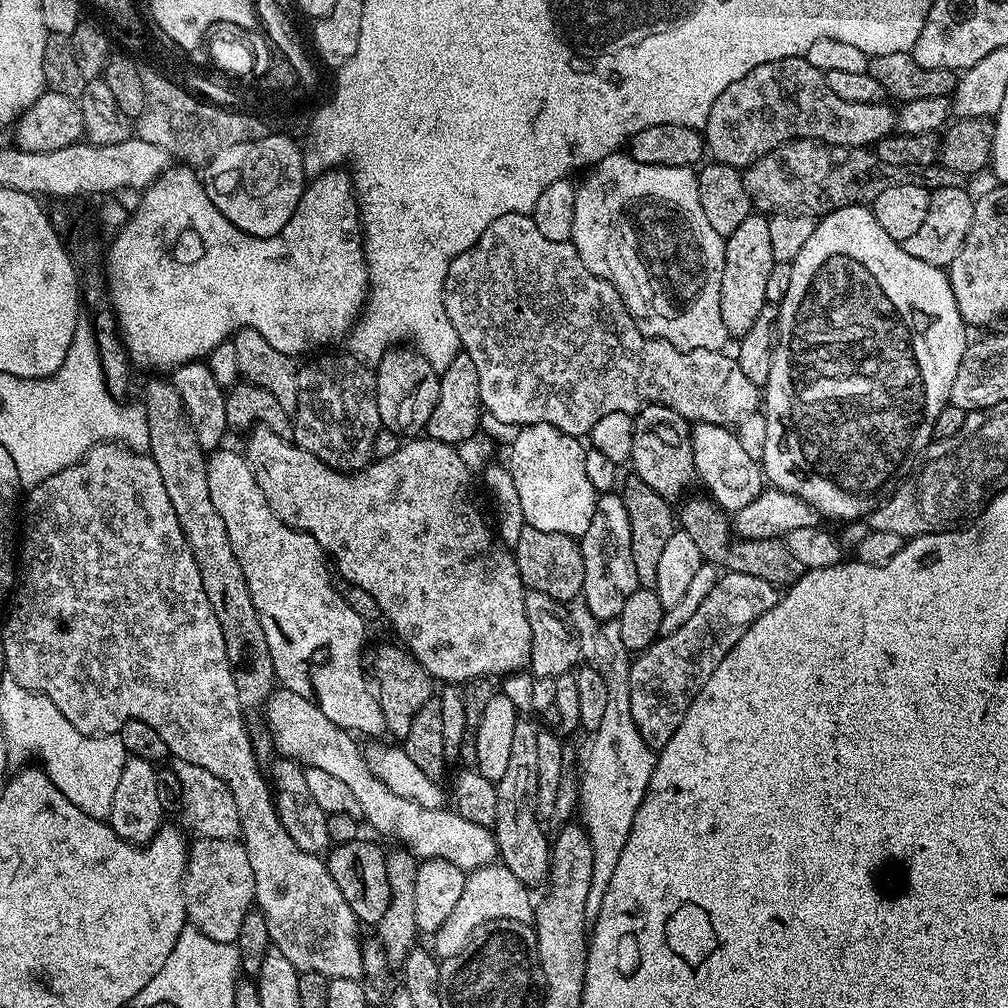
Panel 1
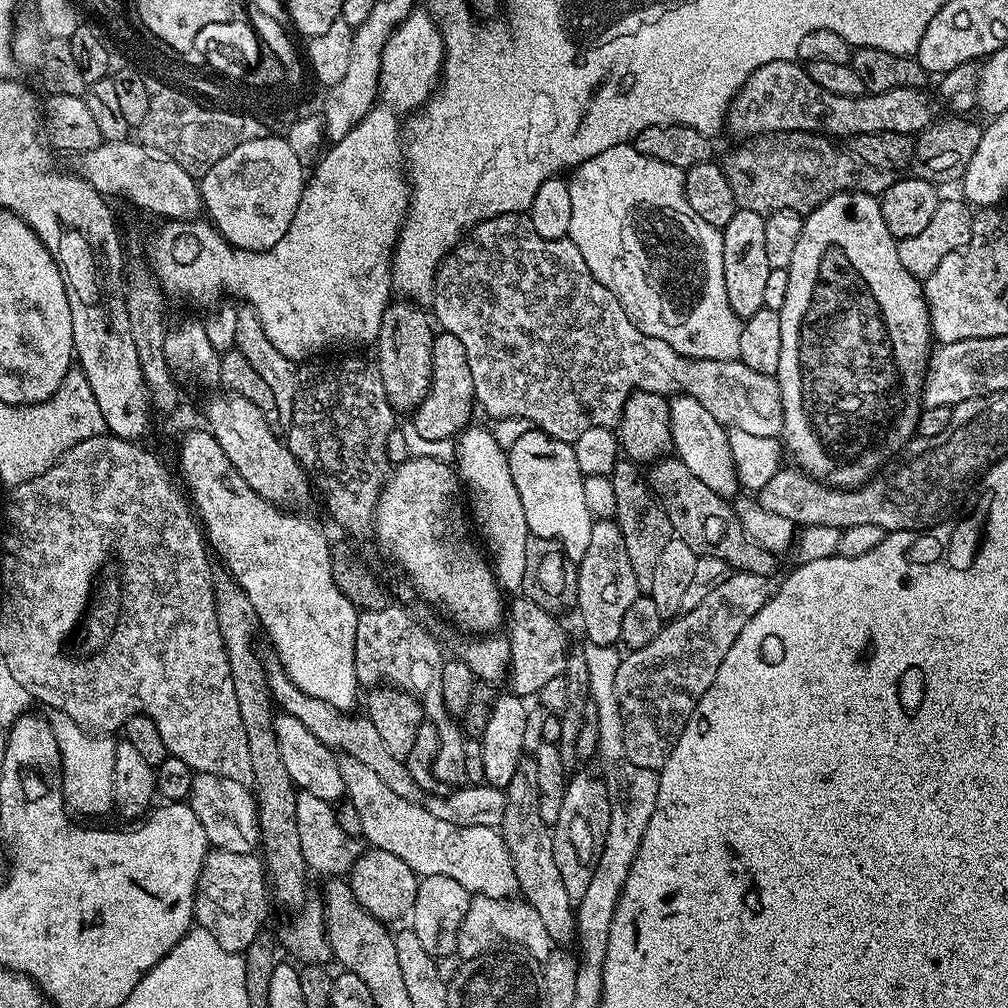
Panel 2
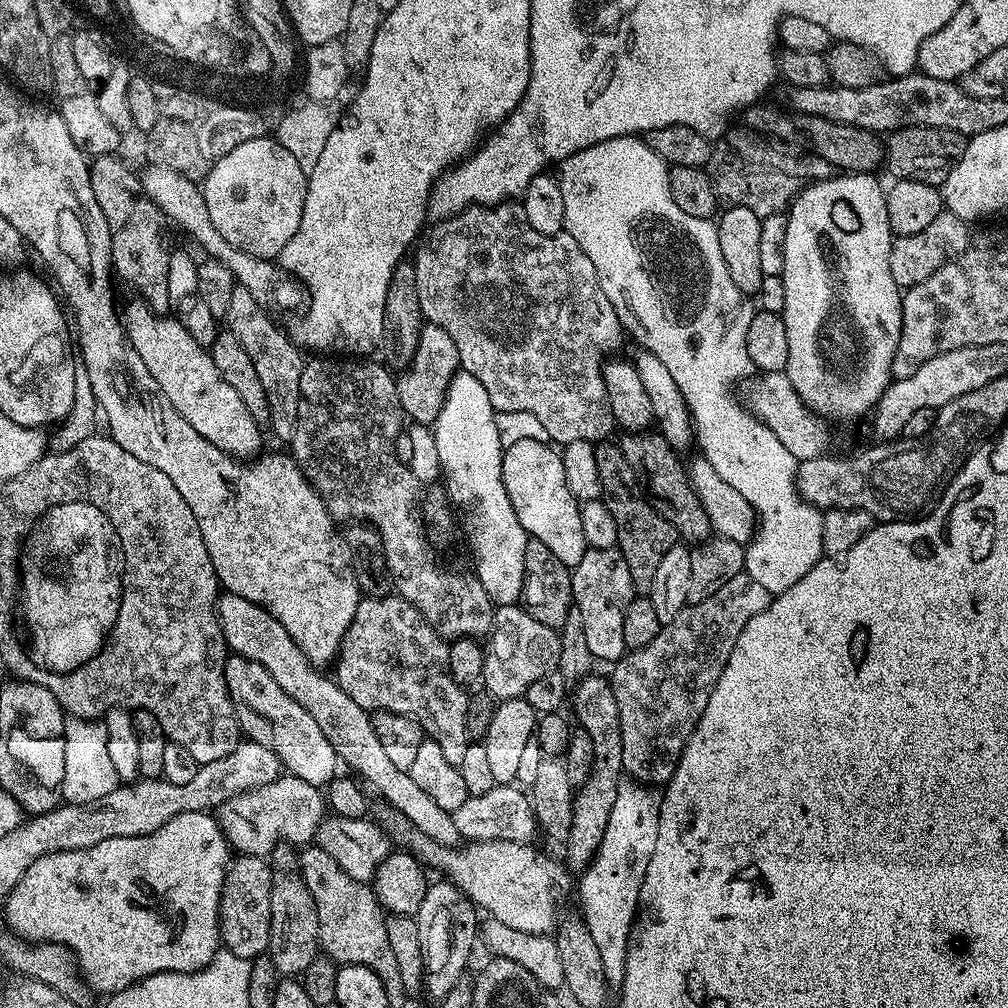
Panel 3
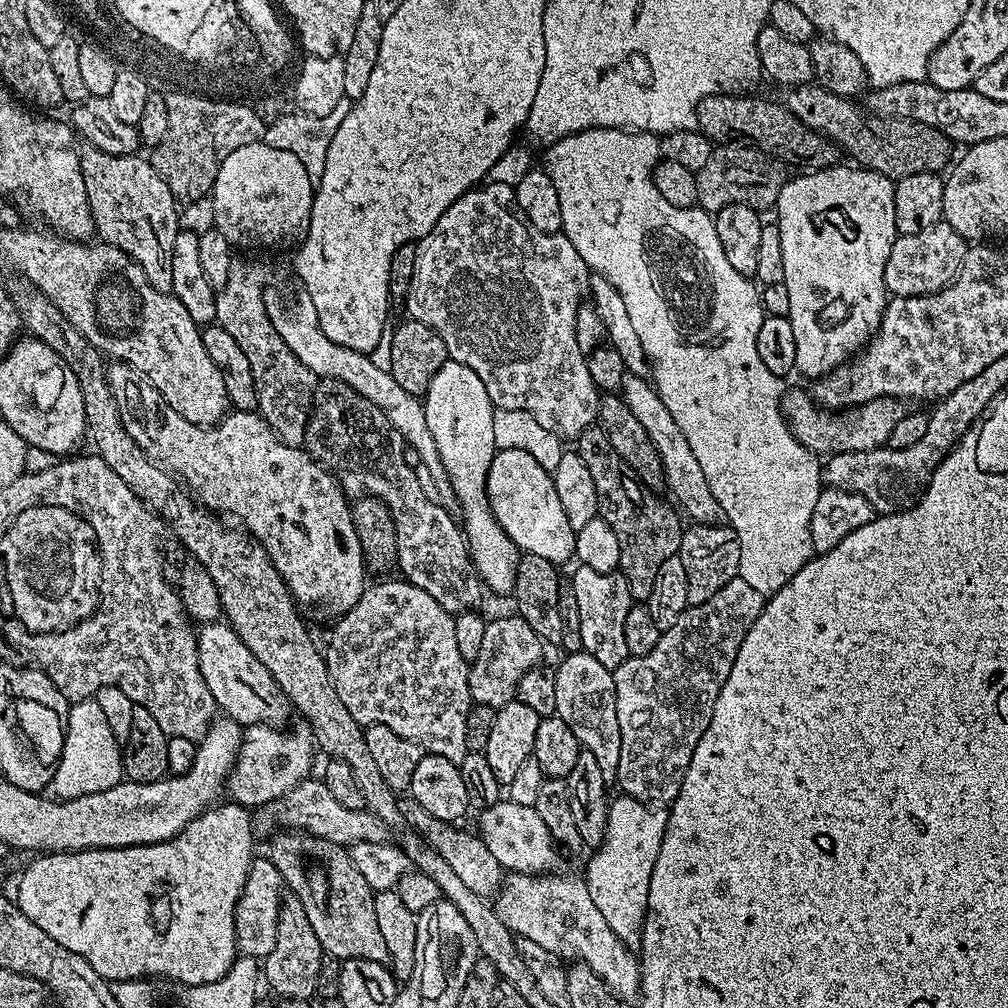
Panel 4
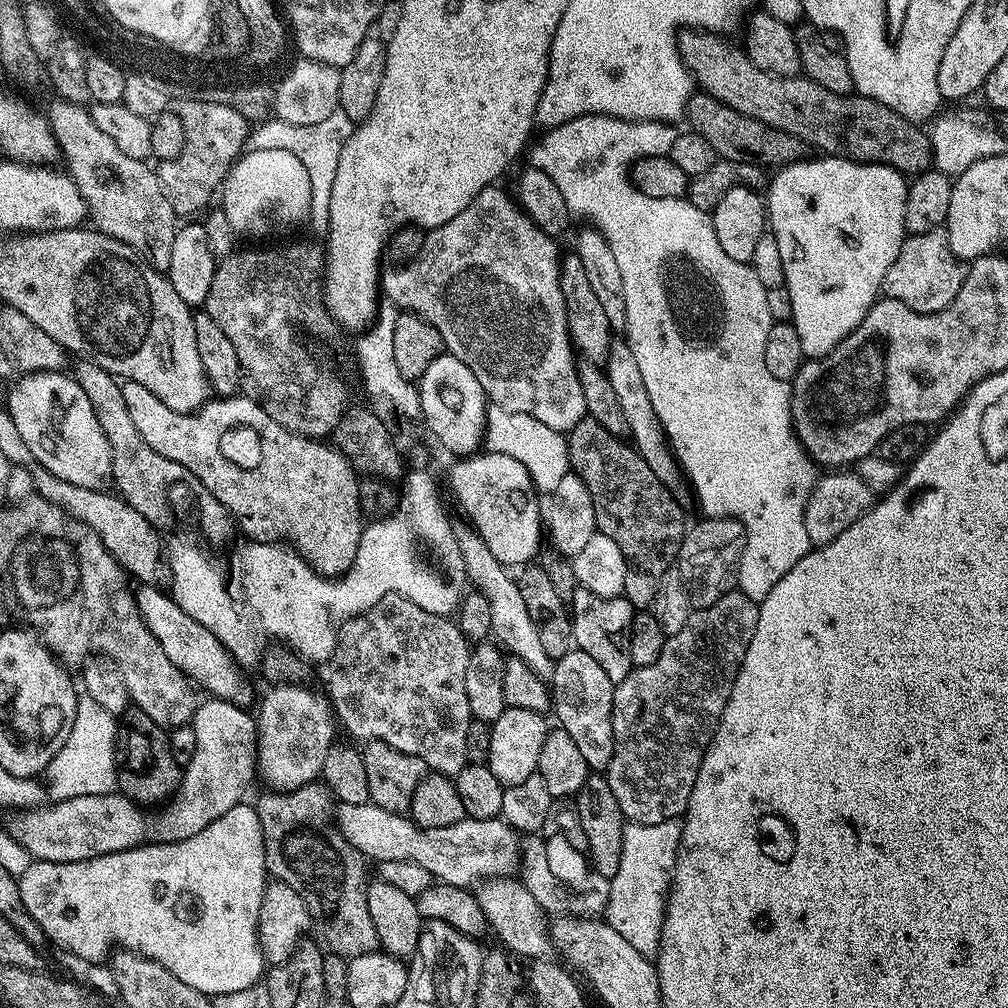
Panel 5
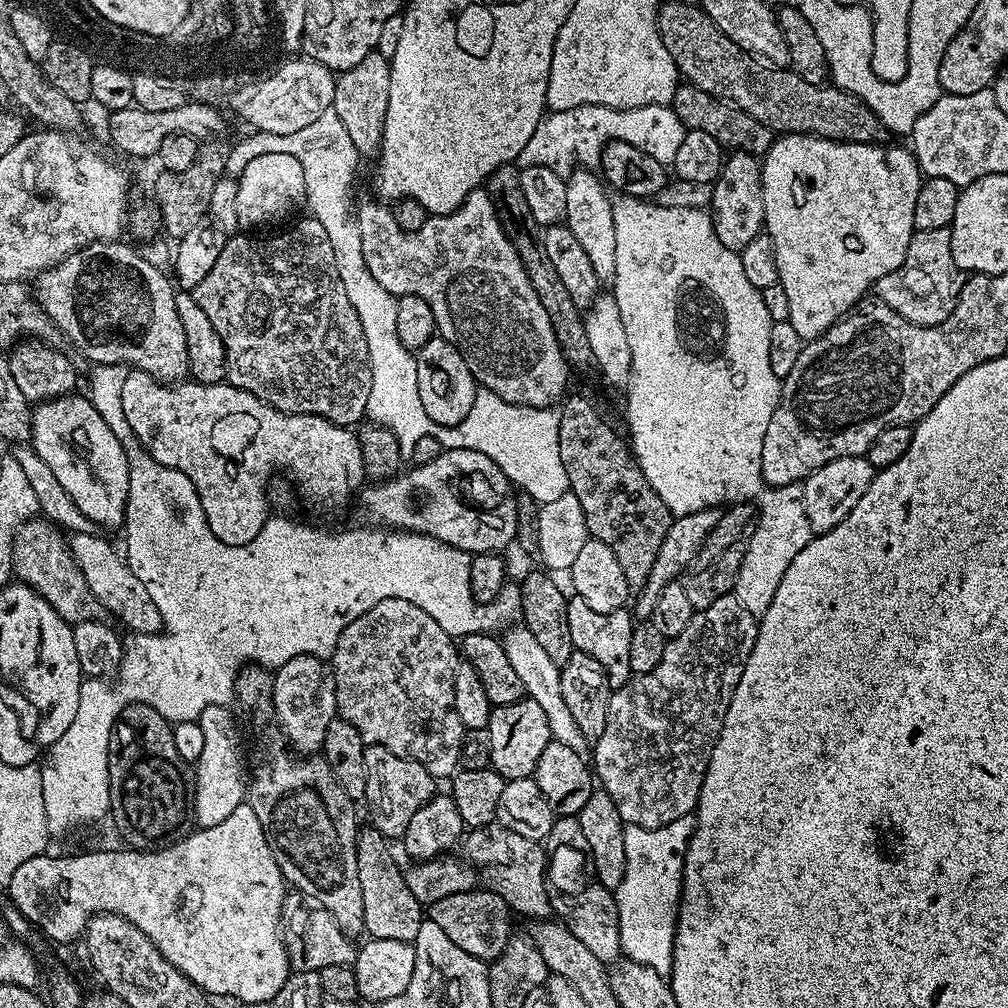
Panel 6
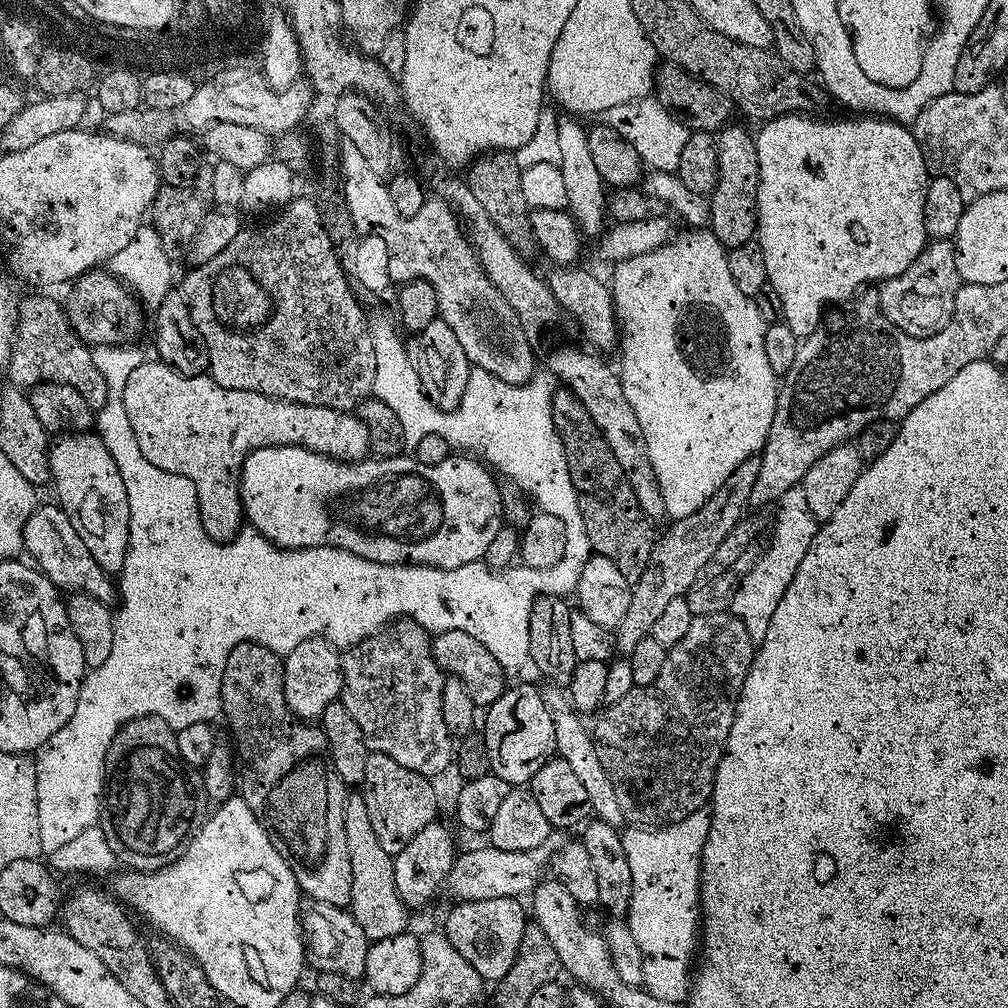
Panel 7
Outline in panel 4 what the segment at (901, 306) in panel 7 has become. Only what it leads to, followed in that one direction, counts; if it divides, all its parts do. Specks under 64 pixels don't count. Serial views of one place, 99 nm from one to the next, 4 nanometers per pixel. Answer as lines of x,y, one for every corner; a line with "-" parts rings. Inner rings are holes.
943,222
918,234
897,235
894,246
890,246
890,258
886,258
884,284
893,297
929,296
940,292
955,280
969,247
969,241
964,240
954,226

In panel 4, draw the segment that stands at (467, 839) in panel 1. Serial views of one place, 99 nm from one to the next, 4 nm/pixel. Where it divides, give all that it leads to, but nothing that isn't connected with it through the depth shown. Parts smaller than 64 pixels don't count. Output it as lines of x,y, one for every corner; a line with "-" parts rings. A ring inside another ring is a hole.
513,872
503,877
503,884
494,896
494,907
498,918
506,922
512,935
517,938
530,938
537,946
550,950
550,954
560,957
565,962
579,962
590,966
594,974
598,974
606,982
606,986
622,1001
635,1001
640,994
640,961
633,949
624,945
606,926
606,918
602,918
598,906
594,906
594,898
590,898
587,879
575,880
572,876
552,876
556,874
529,874

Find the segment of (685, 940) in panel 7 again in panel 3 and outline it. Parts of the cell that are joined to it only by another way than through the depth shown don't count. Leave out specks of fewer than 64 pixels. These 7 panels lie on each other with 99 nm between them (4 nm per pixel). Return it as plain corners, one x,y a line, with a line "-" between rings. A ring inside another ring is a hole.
631,778
621,779
620,784
616,787
618,798
614,798
614,810
610,810
610,822
604,831
604,837
600,843
591,864
584,869
580,880
580,912
586,930
590,930
590,938
594,938
594,943
598,949
599,956
602,957
602,970
606,974
609,985
619,986
624,980
624,970
626,968
626,954
628,953
628,936
632,933
632,925
636,919
636,913
640,906
640,891
642,890
642,878
646,878
646,866
650,866
650,854
654,854
654,842
658,842
658,814
660,813
660,796
657,795
649,785
640,783
639,780

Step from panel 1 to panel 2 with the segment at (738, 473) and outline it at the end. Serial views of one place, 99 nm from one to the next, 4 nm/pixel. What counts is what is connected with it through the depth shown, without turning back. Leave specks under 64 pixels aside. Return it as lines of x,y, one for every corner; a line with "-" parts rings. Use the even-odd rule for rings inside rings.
677,394
669,399
672,449
676,458
691,471
710,490
725,498
740,488
733,451
730,450
729,431
720,424
714,414
702,402
688,395

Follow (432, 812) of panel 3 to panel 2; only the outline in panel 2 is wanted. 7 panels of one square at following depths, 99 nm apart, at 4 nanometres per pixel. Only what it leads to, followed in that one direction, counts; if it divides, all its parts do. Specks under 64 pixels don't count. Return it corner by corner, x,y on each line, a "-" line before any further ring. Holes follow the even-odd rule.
274,656
265,659
264,672
267,674
268,691
275,705
285,715
298,718
328,748
341,752
343,755
354,757
363,765
370,766
371,770
386,782
386,786
394,791
394,794
399,794
408,801
418,802
423,799
424,793
414,782
414,778
410,777
407,763
390,754
390,750
383,744
379,731
375,729
367,715
360,714
356,717
356,714
340,712
337,708
330,706
329,703
312,698
288,678
285,668

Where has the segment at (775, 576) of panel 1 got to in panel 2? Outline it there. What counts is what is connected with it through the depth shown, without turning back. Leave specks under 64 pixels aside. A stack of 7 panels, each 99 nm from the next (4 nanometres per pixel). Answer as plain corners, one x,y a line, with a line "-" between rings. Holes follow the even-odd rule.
668,454
663,460
655,461
647,469
646,479
648,487
652,490
652,495
663,506
666,518
670,518
673,537
686,542
686,546
690,546
690,550
694,550
697,557
709,556
710,558
721,559
722,562
728,563
730,568
737,572
749,572
769,578
775,577
777,553
766,550
761,544
749,538
742,524
738,522
733,505
725,497
719,496
714,490
710,490
710,487
706,486
689,467
684,466
675,455

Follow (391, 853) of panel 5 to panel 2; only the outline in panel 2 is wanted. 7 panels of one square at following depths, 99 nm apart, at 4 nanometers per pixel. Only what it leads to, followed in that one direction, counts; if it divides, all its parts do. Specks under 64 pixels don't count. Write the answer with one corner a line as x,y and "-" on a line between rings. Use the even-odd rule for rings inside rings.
198,772
193,775
186,803
198,814
198,822
202,822
202,830
206,830
213,849
230,850
230,854
253,854
260,848
258,808
249,785
234,782
234,778

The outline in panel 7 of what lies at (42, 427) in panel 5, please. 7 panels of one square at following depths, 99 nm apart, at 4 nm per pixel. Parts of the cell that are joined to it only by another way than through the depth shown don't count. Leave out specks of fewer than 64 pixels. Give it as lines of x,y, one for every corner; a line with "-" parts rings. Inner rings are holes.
68,430
51,441
48,461
52,467
51,483
56,484
55,499
60,509
70,518
74,530
78,530
78,538
86,542
90,554
94,554
94,560
102,566
104,572
123,573
130,538
130,502
126,502
126,485
122,482
122,474
118,474
118,466
110,450
100,441
95,431

